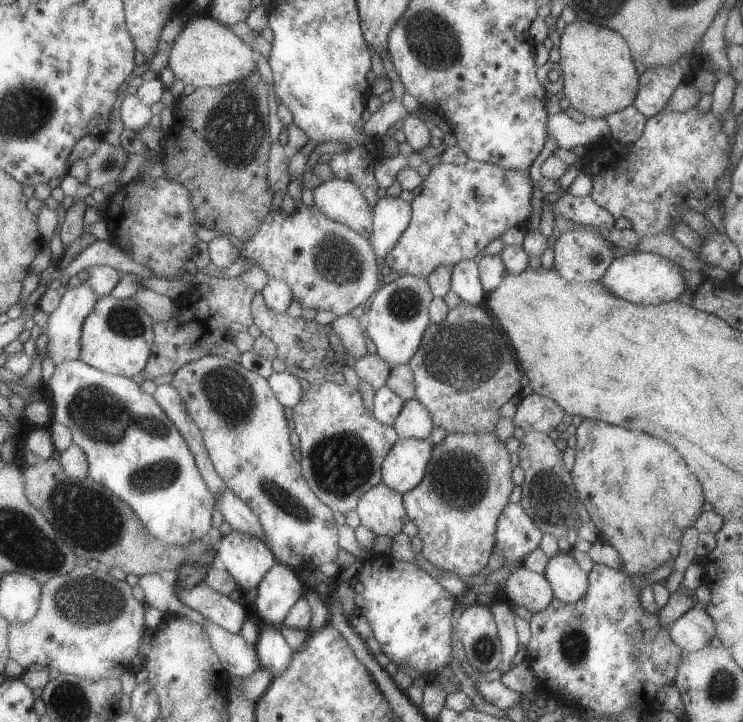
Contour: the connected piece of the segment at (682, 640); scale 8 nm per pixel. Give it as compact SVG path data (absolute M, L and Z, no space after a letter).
M696 605L687 610L683 616L679 616L675 622L668 624L667 632L669 632L671 640L673 640L681 650L691 652L709 646L711 639L713 637L715 638L715 624L713 624L711 616L707 614L704 607Z

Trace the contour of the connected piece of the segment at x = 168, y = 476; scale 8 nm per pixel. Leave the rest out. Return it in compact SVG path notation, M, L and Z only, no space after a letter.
M79 359L61 362L61 364L54 366L53 373L49 380L47 380L45 387L49 388L53 399L51 423L59 422L59 424L69 429L72 443L81 448L81 452L86 456L88 476L91 477L93 481L107 487L115 496L118 496L119 499L123 500L123 502L131 508L135 516L141 520L143 528L145 528L151 536L163 540L165 544L176 546L193 542L193 540L201 540L205 534L208 534L211 528L211 512L213 512L214 509L214 497L211 492L209 492L209 488L205 486L205 482L203 482L203 479L197 470L193 455L191 454L187 443L183 440L183 437L179 434L175 425L167 418L165 412L163 412L157 402L153 400L152 395L148 395L141 390L139 385L133 382L129 377L103 372L81 362Z

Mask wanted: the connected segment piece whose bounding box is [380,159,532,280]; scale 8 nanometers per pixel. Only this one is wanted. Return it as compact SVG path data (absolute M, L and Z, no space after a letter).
M467 159L462 165L451 163L430 164L430 171L422 181L420 192L410 202L411 220L398 241L380 261L393 272L403 272L426 280L437 266L453 266L460 260L471 260L489 242L505 230L521 226L531 214L532 182L528 172L503 170L495 164Z

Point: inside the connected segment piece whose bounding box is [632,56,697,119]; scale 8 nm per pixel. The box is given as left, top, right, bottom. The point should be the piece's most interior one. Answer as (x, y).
(655, 85)

